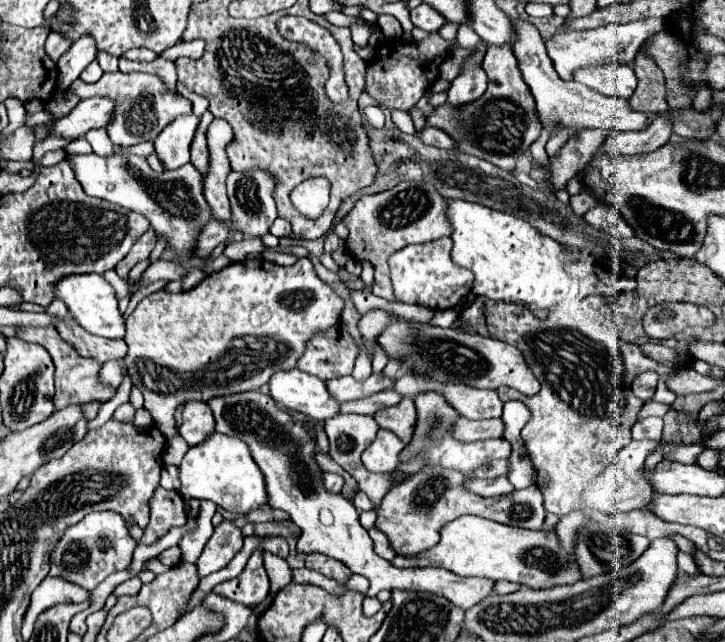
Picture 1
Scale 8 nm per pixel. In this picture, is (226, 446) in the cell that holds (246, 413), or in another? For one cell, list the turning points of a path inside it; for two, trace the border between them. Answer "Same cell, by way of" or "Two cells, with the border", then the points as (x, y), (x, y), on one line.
Two cells, with the border (215, 432), (237, 437), (248, 444), (254, 461), (256, 461), (264, 474), (266, 489), (269, 493), (269, 504)

